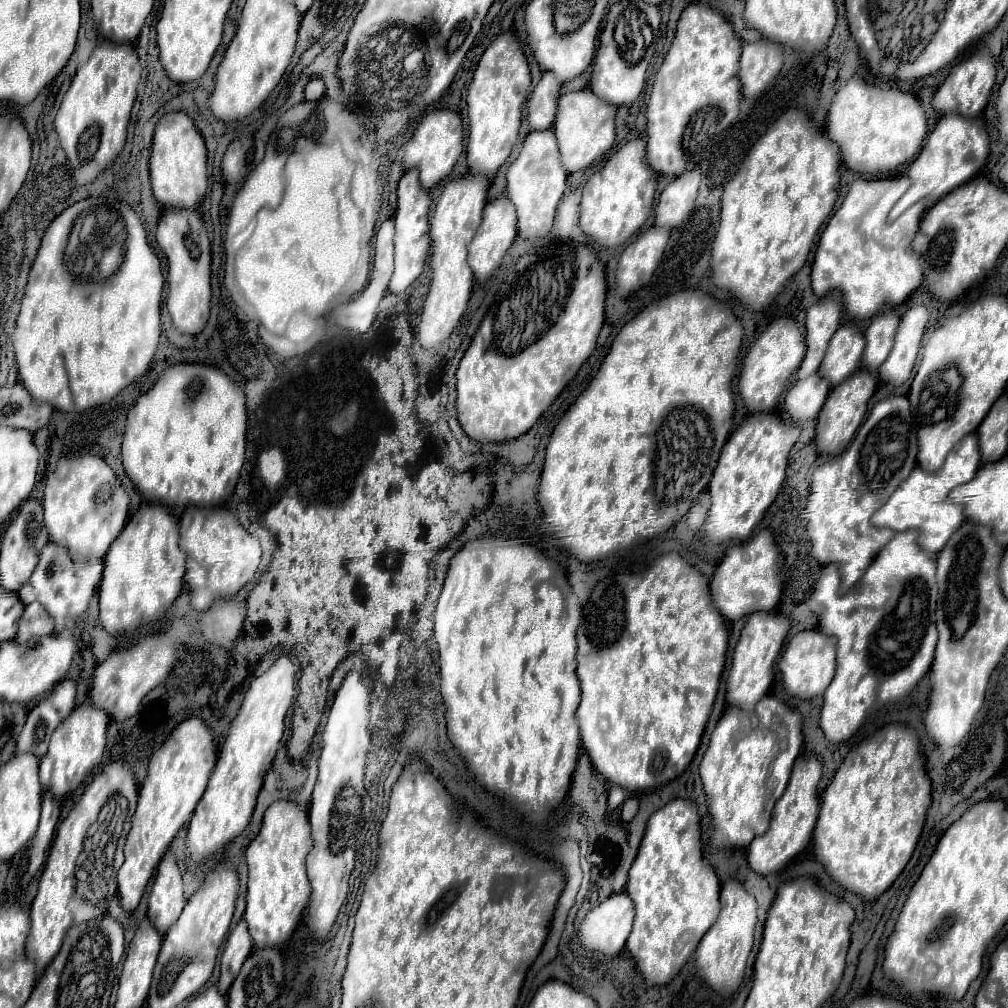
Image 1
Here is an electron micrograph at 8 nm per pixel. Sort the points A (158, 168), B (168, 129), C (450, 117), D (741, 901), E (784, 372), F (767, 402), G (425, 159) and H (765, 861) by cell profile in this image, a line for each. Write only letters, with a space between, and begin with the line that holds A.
A B
C G
D
E F
H

